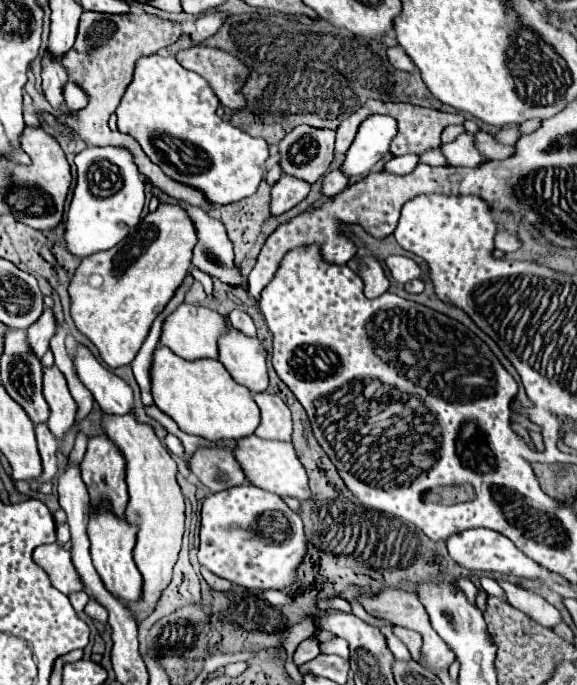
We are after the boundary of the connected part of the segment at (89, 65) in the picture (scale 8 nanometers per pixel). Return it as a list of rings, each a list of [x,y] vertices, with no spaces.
[[[83,11],[77,41],[75,41],[73,49],[63,57],[61,63],[67,69],[69,77],[73,77],[73,81],[77,81],[89,93],[89,105],[87,105],[87,109],[73,113],[77,117],[77,129],[73,129],[73,125],[69,125],[69,121],[65,121],[65,117],[63,117],[63,121],[57,121],[51,115],[43,115],[43,119],[51,127],[55,127],[63,133],[71,131],[73,135],[77,135],[79,139],[83,139],[89,145],[97,145],[97,147],[111,145],[111,147],[127,149],[133,155],[133,161],[139,167],[139,173],[145,175],[153,185],[161,185],[161,189],[165,189],[165,193],[171,193],[171,197],[175,197],[175,199],[181,199],[181,201],[187,201],[191,205],[205,209],[205,205],[209,205],[209,203],[205,201],[205,197],[201,197],[201,193],[197,193],[197,189],[189,189],[185,185],[175,185],[175,181],[165,179],[161,169],[157,169],[157,165],[153,165],[149,159],[145,159],[145,153],[141,153],[141,147],[129,135],[113,133],[107,125],[109,117],[115,113],[117,105],[121,103],[121,97],[123,97],[127,85],[131,83],[135,61],[143,55],[153,55],[159,49],[173,45],[181,35],[183,35],[181,23],[161,19],[155,15],[129,13],[129,17],[109,17],[105,13]]]

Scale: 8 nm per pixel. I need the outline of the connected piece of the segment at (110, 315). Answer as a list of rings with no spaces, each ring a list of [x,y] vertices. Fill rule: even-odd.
[[[161,203],[155,213],[147,213],[139,221],[137,229],[121,245],[97,253],[89,261],[81,261],[69,283],[71,317],[75,327],[97,347],[99,357],[111,369],[131,365],[151,323],[183,283],[191,267],[195,243],[195,229],[187,213],[177,205]]]

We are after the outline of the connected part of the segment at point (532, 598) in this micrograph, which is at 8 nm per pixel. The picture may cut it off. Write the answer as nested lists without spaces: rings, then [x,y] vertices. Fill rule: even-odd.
[[[497,581],[497,583],[503,587],[507,603],[511,603],[519,611],[527,613],[529,617],[533,617],[537,623],[551,629],[561,621],[561,613],[551,603],[547,603],[543,597],[539,597],[537,593],[527,591],[527,589],[513,585],[509,581]]]

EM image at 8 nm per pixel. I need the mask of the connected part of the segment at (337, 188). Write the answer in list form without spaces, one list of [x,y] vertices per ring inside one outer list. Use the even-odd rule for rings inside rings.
[[[333,169],[323,177],[321,183],[321,195],[325,197],[335,197],[337,193],[341,193],[347,187],[347,177],[341,173],[341,169]]]

